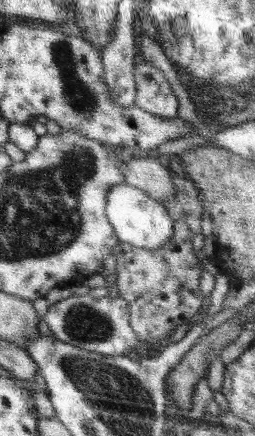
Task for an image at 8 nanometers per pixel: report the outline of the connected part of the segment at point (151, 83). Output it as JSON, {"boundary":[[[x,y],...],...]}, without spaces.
{"boundary":[[[138,62],[134,66],[134,105],[155,116],[172,119],[178,114],[178,98],[160,69],[150,63]]]}

